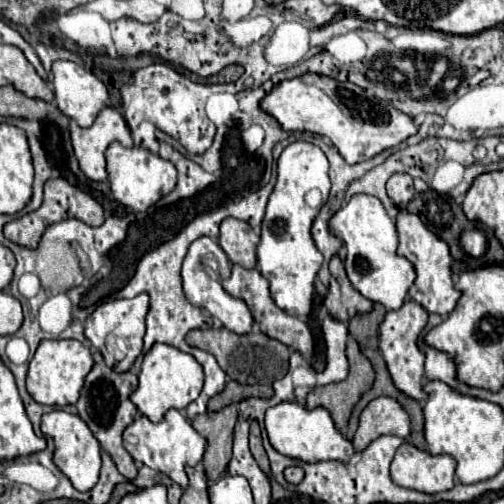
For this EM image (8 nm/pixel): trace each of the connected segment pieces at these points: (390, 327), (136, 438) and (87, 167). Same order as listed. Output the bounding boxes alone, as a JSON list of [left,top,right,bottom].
[[379,301,427,403],[123,409,207,489],[69,107,133,181]]

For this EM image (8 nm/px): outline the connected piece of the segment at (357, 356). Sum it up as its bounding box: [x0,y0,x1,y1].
[305,337,375,433]

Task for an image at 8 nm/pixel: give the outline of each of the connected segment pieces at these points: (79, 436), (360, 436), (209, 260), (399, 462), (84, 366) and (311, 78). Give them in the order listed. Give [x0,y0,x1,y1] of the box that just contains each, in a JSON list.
[[41,411,101,491],[353,397,411,451],[181,237,253,333],[391,441,455,493],[27,339,93,407],[259,73,417,163]]

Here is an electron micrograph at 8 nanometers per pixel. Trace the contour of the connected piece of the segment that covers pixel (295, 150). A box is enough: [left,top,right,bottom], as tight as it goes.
[257,141,329,317]

